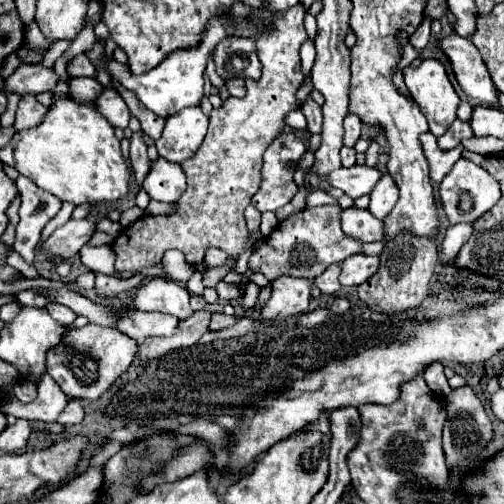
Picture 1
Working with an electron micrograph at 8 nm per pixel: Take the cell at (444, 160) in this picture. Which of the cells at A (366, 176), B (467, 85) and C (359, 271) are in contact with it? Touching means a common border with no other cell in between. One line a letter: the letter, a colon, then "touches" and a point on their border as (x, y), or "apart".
A: apart
B: apart
C: apart

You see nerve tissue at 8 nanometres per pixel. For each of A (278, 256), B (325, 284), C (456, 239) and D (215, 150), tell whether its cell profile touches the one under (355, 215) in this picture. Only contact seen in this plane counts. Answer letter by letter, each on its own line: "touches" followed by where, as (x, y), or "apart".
A: touches (352, 236)
B: apart
C: apart
D: apart

